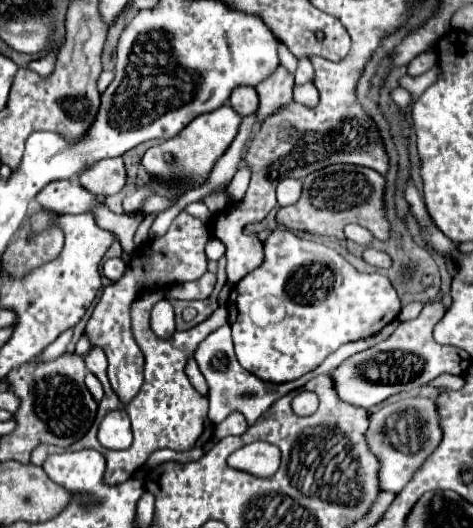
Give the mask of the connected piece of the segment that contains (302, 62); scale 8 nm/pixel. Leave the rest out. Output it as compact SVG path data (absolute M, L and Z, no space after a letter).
M297 59L297 71L295 71L295 81L299 83L307 83L313 81L313 67L309 59Z

